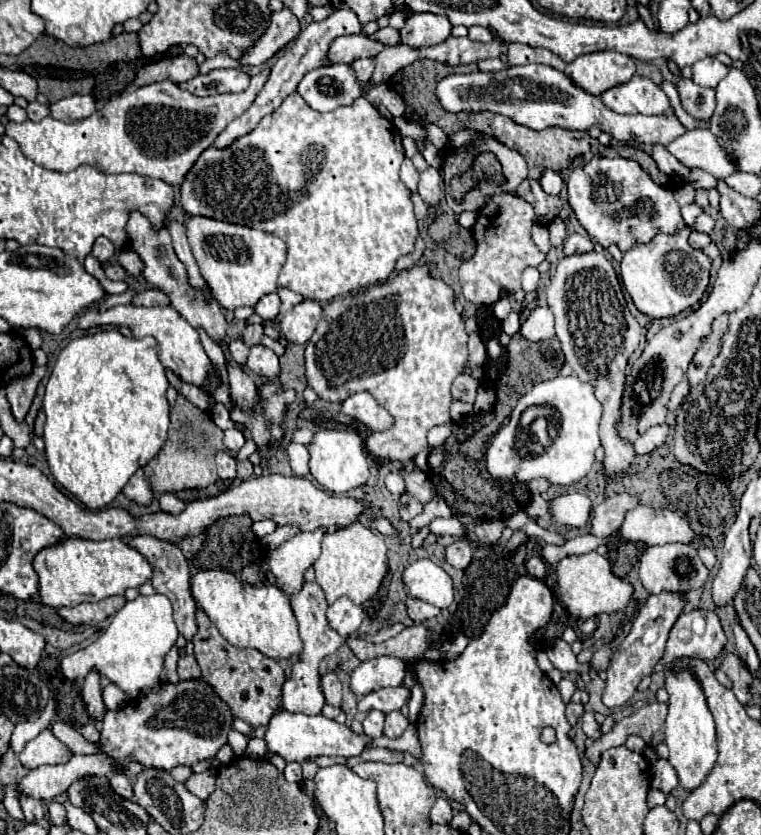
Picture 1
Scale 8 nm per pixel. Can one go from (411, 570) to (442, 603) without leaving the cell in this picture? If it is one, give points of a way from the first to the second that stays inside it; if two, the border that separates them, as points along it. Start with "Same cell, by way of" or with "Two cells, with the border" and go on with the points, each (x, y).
Same cell, by way of (426, 580)

